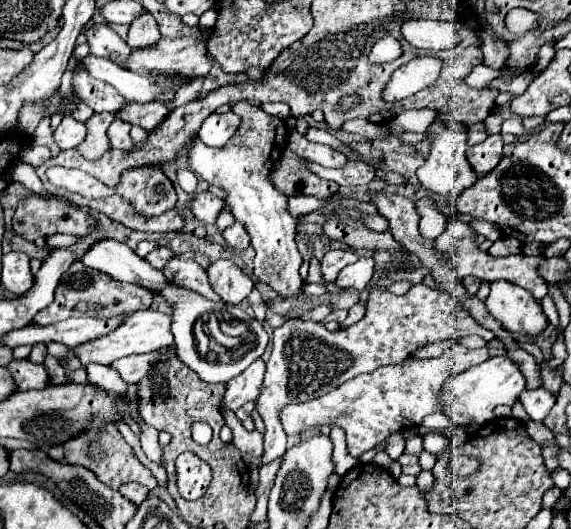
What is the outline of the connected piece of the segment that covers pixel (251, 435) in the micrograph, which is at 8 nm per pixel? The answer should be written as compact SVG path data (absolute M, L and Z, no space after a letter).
M221 410L225 424L231 428L233 432L233 440L231 444L235 444L243 456L243 462L249 466L261 466L261 456L263 456L263 433L253 430L245 430L241 420L235 416L233 410Z

